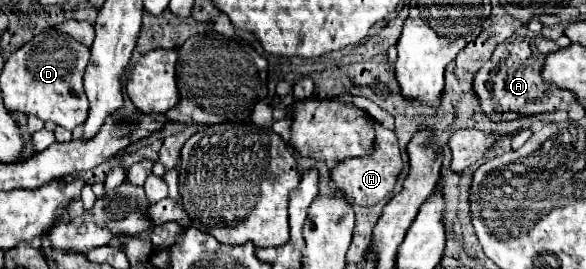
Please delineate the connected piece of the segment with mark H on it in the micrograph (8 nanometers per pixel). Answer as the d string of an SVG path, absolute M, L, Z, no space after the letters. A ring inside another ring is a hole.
M370 116L375 127L375 148L372 155L368 157L358 157L358 159L344 159L340 161L332 171L330 171L330 185L334 185L340 193L344 191L344 195L362 207L372 207L378 201L382 201L386 195L390 195L394 191L396 179L404 167L402 157L400 157L400 149L398 149L398 139L392 131L384 129L380 123Z

